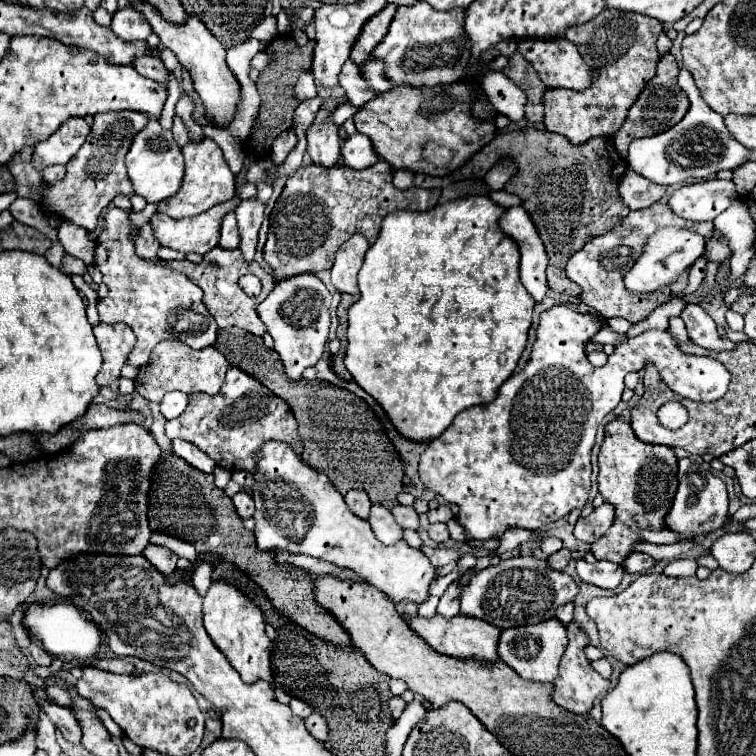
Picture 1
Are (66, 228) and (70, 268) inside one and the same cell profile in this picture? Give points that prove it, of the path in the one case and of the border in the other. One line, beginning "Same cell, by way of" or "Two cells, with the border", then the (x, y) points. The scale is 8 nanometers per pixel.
Two cells, with the border (66, 254), (71, 254), (72, 256), (75, 256), (77, 259), (83, 260), (88, 266)

